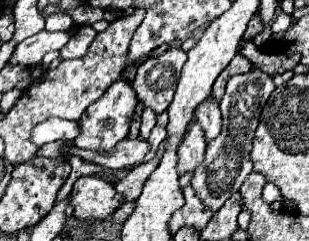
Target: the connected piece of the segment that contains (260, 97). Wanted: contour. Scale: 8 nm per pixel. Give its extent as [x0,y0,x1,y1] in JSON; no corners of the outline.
[191,71,275,211]

